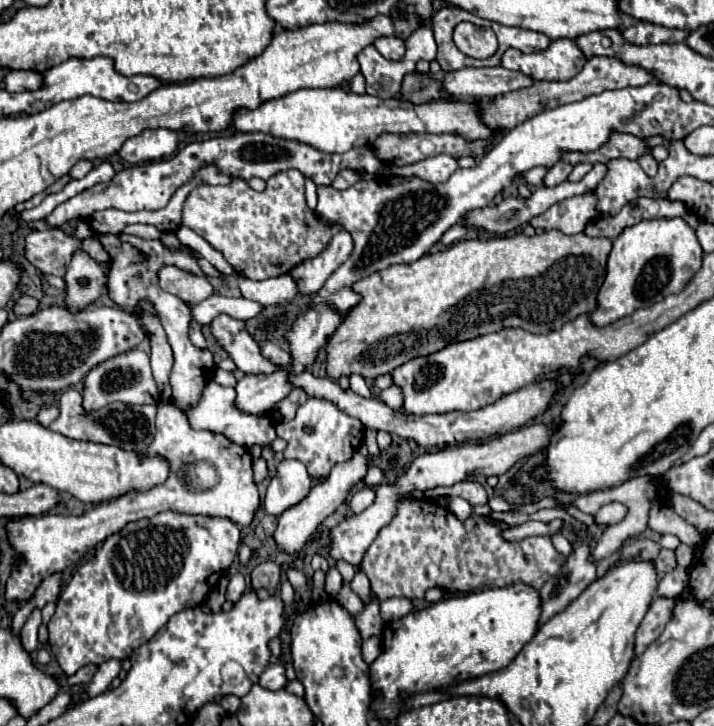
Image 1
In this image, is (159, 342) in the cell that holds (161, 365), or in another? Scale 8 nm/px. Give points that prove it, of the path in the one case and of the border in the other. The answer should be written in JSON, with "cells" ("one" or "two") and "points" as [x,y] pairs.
{"cells":"one","points":[[165,354]]}

